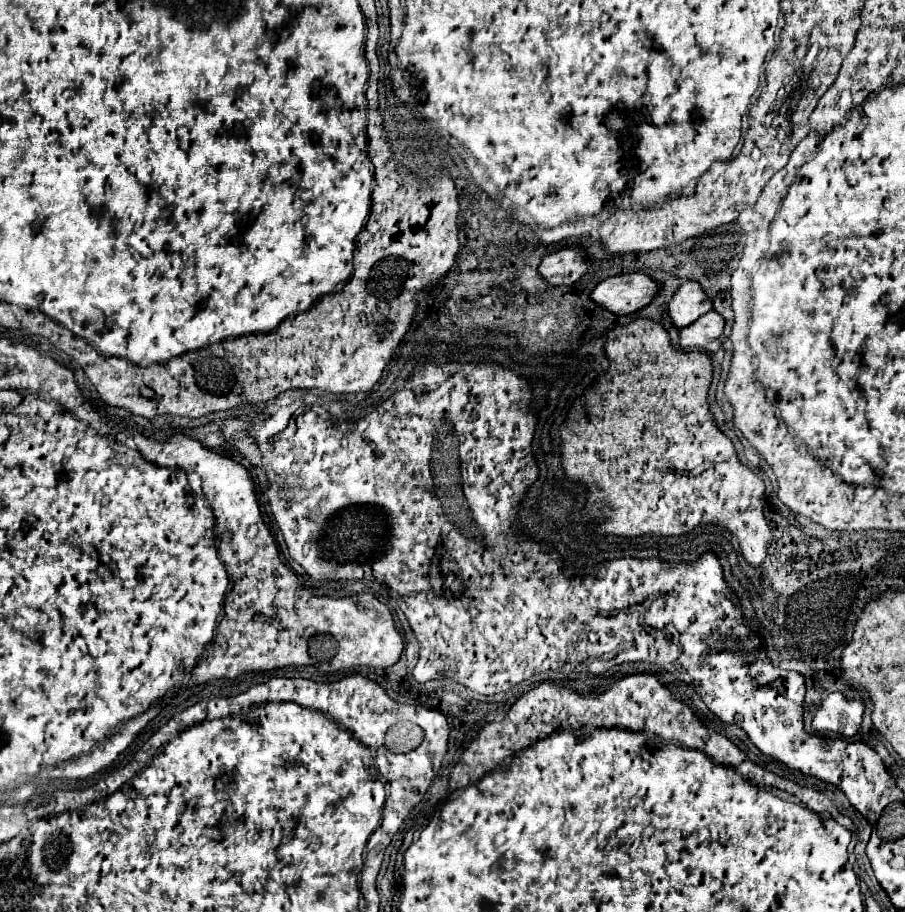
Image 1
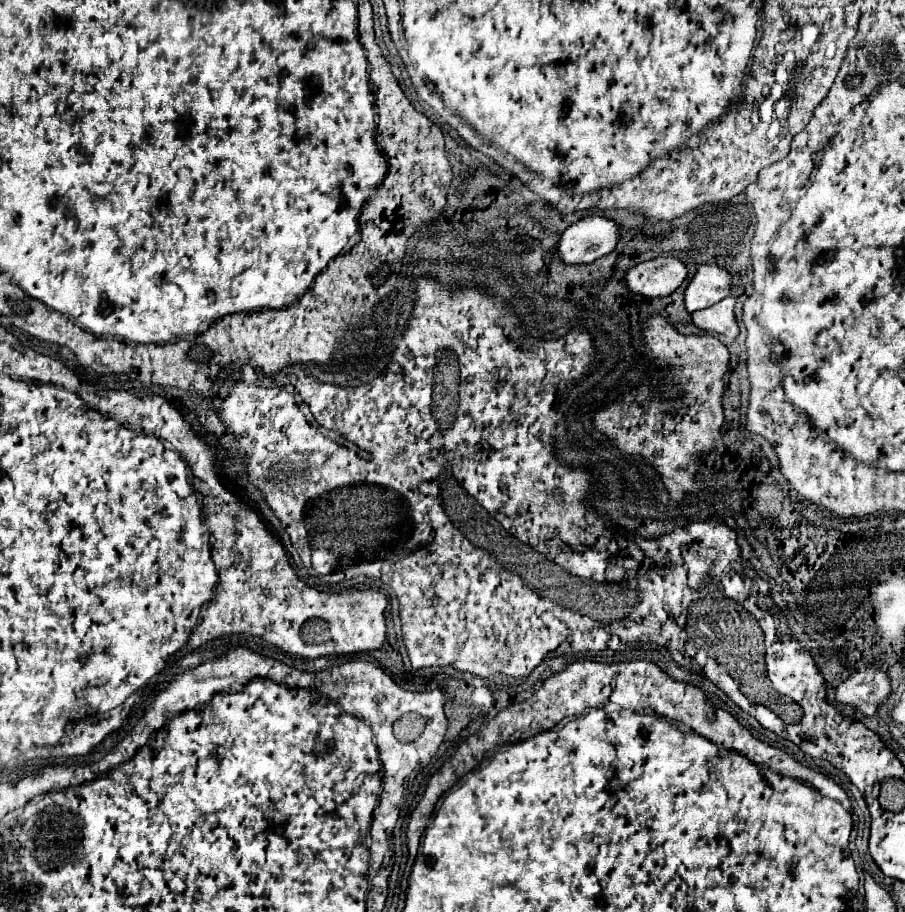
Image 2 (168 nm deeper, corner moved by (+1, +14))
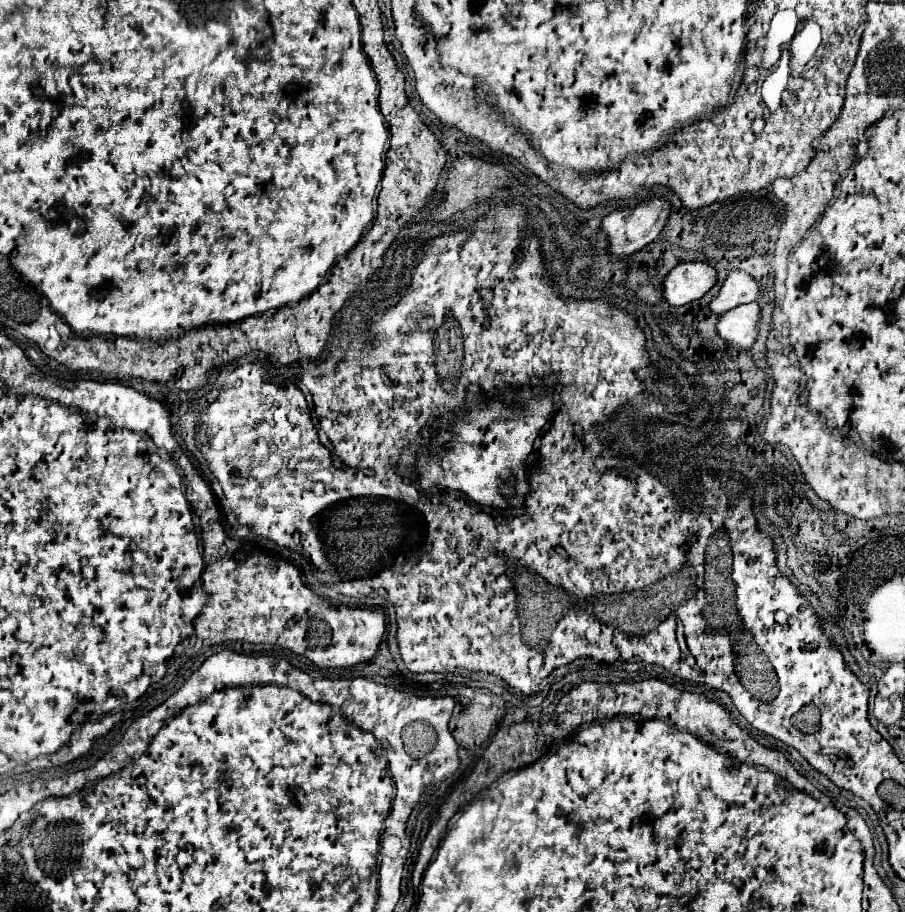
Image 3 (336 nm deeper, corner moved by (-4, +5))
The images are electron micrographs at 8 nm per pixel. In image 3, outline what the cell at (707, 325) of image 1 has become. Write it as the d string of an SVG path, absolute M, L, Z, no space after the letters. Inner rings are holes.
M757 301L739 305L719 317L717 331L729 343L739 345L743 349L751 349L757 339L759 319L761 319L761 307Z

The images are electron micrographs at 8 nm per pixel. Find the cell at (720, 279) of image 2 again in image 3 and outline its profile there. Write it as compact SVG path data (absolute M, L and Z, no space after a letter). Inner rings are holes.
M733 271L729 273L719 295L711 301L709 307L713 313L721 315L731 311L737 305L757 301L757 297L759 297L759 283L745 271Z

